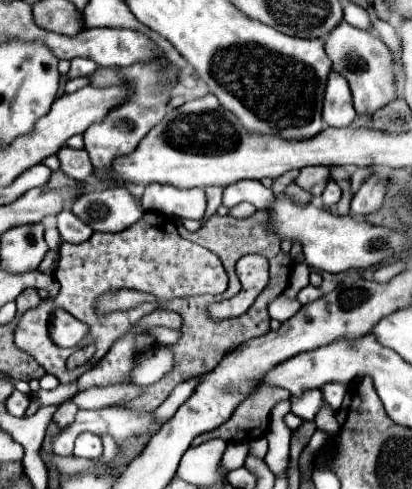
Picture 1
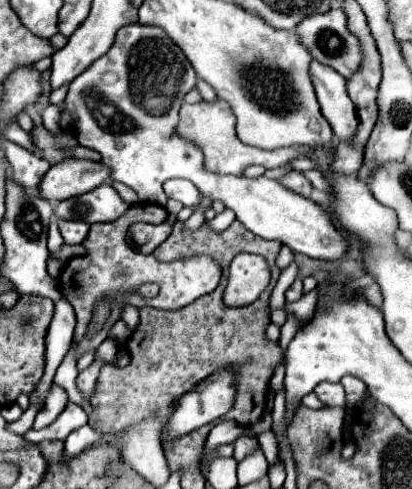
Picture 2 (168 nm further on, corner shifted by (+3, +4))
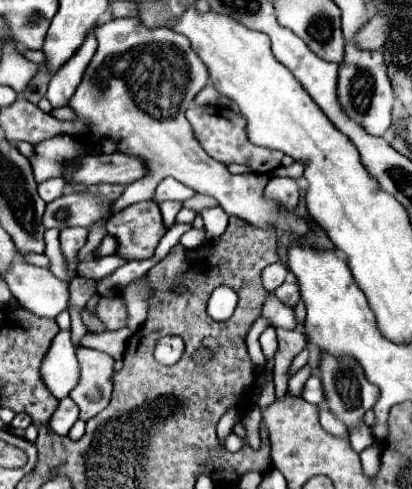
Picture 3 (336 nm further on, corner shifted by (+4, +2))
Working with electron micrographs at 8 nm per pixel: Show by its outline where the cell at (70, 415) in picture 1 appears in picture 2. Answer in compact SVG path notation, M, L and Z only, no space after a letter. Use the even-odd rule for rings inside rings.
M52 385L48 397L46 397L46 403L44 403L44 409L36 415L34 419L34 429L42 429L46 425L50 425L52 421L56 421L56 417L64 411L64 405L68 403L68 395L64 389Z

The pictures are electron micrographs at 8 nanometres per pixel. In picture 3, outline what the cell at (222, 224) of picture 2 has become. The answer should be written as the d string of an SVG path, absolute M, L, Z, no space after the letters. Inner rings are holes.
M189 229L187 233L183 233L183 237L181 237L181 241L179 241L181 245L185 245L185 247L189 247L189 249L197 249L199 245L203 245L205 243L205 231L197 231L197 229Z

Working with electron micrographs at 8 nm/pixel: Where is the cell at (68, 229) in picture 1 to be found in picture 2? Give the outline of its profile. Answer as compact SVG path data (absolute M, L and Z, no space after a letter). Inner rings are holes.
M58 219L56 221L60 227L60 233L64 237L64 243L76 245L82 243L88 235L88 225L84 221L68 221L68 219Z

